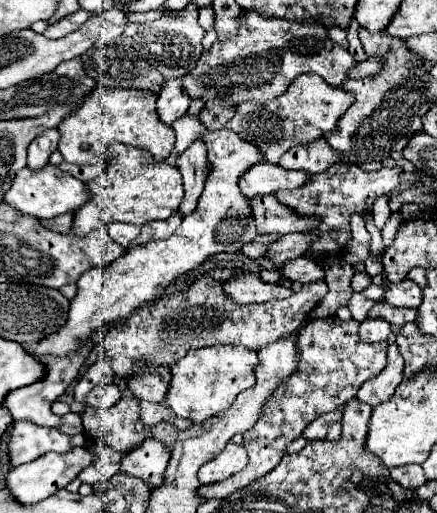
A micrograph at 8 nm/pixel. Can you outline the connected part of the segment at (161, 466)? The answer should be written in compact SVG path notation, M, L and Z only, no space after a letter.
M145 440L143 446L127 452L121 458L119 472L135 476L155 488L155 486L163 484L163 474L165 474L169 458L171 458L171 454L163 444L159 444L157 440Z

